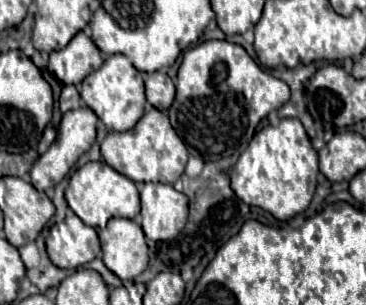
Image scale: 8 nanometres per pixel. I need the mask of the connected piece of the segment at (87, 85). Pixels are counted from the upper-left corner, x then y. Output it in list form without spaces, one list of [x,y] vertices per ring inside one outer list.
[[[123,54],[109,56],[99,70],[89,74],[81,84],[81,98],[83,102],[103,120],[109,130],[131,130],[139,118],[143,116],[145,108],[145,88],[141,72],[125,58]]]

